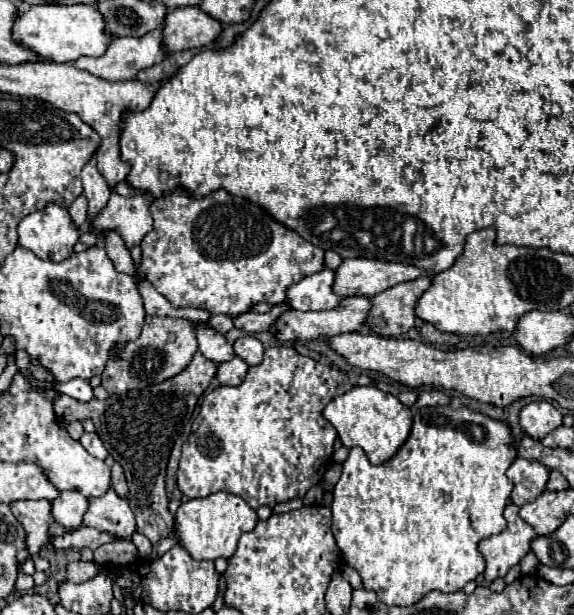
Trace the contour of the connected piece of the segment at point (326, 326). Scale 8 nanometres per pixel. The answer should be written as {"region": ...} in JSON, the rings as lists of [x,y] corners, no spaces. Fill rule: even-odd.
{"region":[[[345,297],[341,299],[339,307],[331,309],[331,311],[295,311],[289,309],[287,313],[283,313],[277,323],[273,325],[277,339],[279,341],[311,341],[311,339],[319,339],[319,337],[333,337],[333,335],[341,335],[341,333],[349,333],[349,331],[357,331],[359,327],[363,327],[365,319],[369,317],[373,307],[373,301],[369,297]]]}

